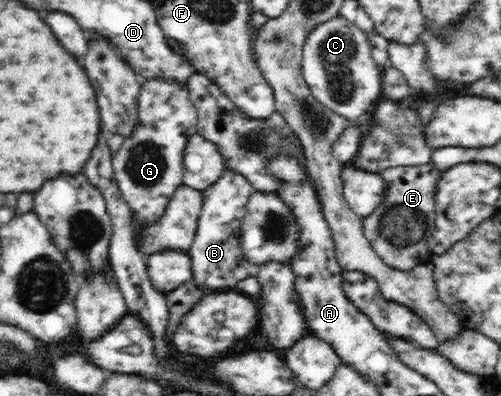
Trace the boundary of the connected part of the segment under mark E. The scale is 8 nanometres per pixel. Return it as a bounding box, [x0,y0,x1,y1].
[363,161,440,270]

